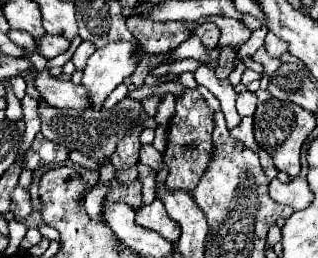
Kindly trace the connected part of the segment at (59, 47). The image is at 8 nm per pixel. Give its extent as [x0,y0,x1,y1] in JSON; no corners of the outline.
[36,35,70,59]

